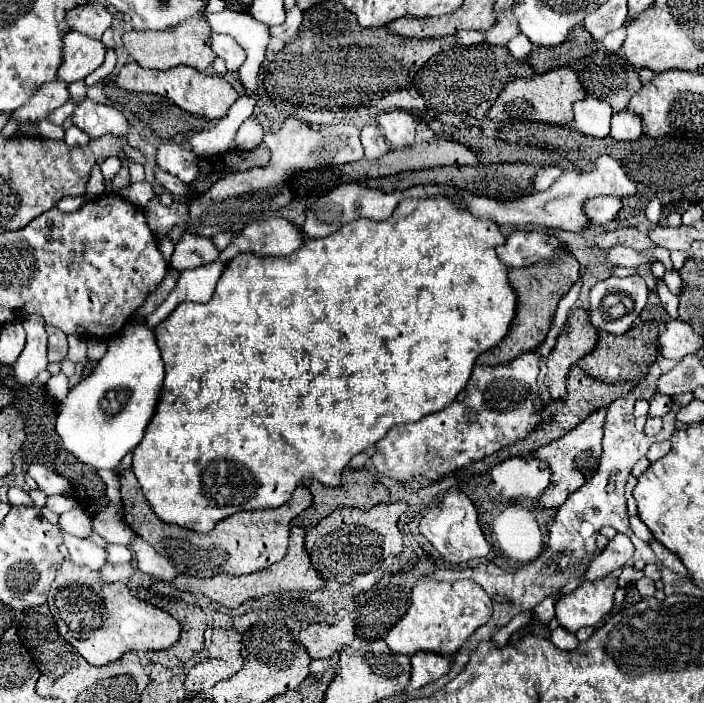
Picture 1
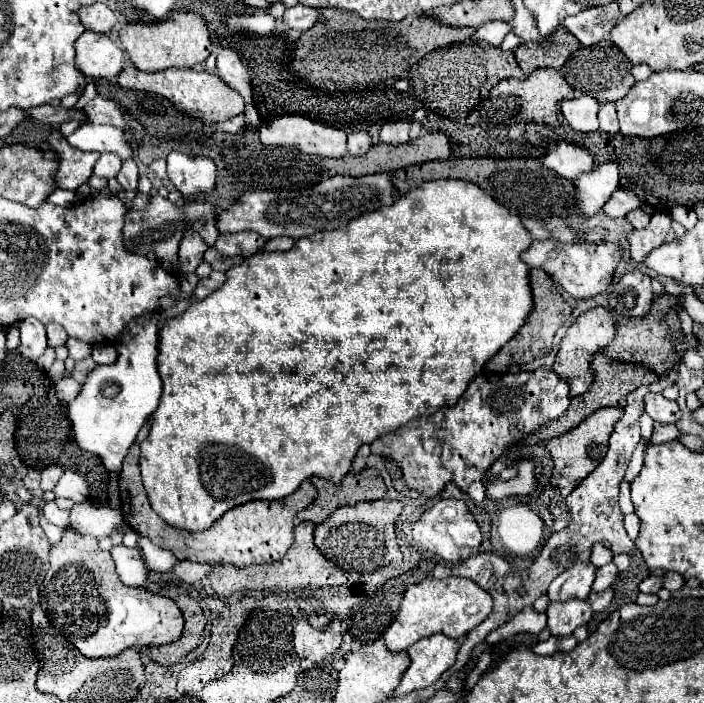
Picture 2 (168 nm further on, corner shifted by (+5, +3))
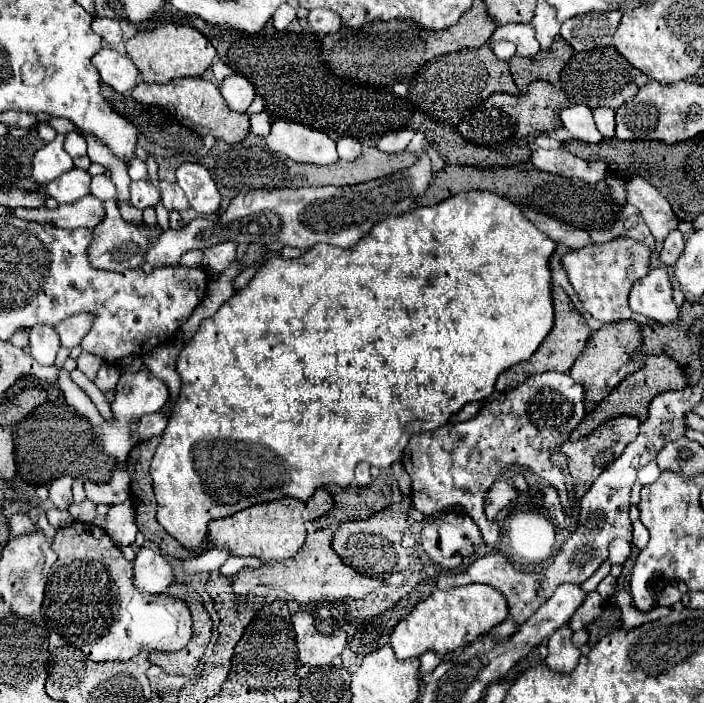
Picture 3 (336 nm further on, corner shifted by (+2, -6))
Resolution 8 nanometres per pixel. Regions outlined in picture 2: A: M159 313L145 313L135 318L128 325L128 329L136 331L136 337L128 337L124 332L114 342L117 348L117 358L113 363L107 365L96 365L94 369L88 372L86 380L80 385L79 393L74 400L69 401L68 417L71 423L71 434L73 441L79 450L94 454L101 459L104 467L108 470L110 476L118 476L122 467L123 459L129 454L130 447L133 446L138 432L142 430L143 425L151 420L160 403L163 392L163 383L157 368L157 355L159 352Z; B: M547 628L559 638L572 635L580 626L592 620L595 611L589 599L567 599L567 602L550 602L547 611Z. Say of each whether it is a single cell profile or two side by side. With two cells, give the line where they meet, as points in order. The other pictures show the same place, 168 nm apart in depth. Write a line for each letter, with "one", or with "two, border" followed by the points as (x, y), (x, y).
A: one
B: one

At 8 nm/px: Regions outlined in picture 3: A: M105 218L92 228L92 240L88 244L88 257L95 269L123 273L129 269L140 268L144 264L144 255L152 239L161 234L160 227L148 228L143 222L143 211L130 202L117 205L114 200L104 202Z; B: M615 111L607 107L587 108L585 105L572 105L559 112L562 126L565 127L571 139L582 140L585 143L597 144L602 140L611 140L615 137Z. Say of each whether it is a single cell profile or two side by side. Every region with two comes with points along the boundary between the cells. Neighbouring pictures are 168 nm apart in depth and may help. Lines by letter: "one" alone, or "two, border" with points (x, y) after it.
A: two, border (118, 205), (118, 211), (126, 221), (137, 226), (143, 225)
B: two, border (592, 109), (594, 124), (604, 139)

